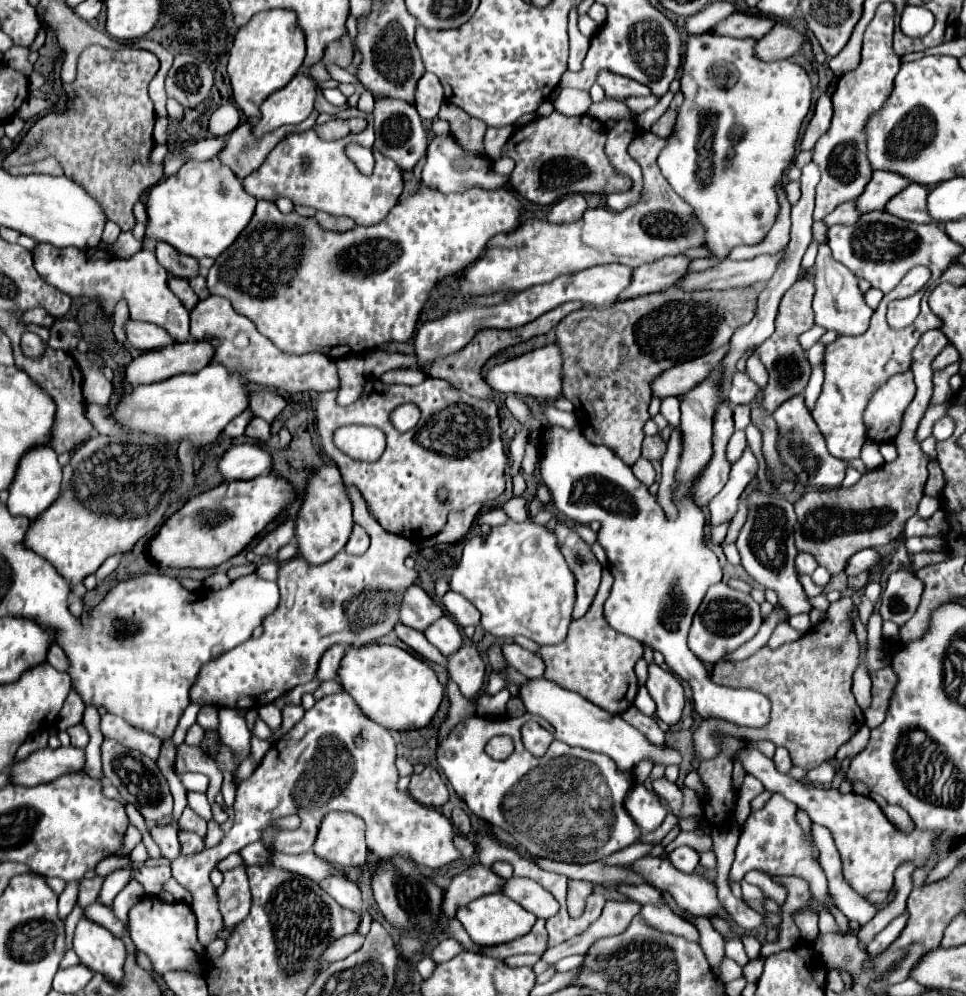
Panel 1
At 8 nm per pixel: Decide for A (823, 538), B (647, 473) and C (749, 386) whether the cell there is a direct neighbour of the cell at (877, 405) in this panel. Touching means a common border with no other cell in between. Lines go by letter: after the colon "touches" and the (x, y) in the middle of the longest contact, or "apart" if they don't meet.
A: touches (909, 403)
B: apart
C: apart

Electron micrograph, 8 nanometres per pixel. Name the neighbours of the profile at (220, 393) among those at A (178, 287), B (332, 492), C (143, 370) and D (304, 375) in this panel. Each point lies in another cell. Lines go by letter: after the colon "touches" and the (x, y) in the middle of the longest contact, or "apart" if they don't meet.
A: apart
B: apart
C: touches (170, 376)
D: touches (230, 372)

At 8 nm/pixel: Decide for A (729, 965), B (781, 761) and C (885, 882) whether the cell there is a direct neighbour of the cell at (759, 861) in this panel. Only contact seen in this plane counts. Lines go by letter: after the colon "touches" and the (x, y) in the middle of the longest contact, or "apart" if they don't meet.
A: apart
B: apart
C: touches (786, 798)

